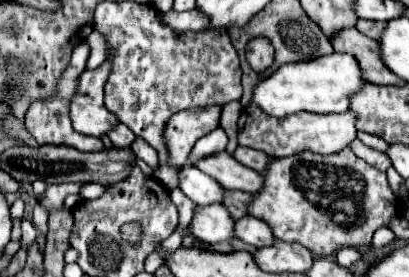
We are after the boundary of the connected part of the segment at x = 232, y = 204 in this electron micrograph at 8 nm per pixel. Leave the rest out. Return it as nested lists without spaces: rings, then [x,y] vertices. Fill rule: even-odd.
[[[227,190],[223,194],[223,206],[231,212],[233,220],[239,220],[241,216],[245,216],[245,206],[251,202],[251,194],[247,192],[239,192],[239,190]]]

